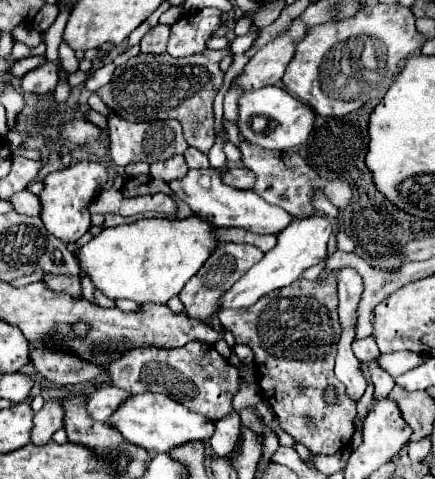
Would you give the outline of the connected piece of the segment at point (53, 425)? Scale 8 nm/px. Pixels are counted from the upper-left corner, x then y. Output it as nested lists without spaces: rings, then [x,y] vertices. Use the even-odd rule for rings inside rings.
[[[48,399],[44,407],[34,417],[34,429],[32,429],[32,443],[44,445],[52,439],[52,435],[62,429],[64,419],[64,407],[62,399]]]

